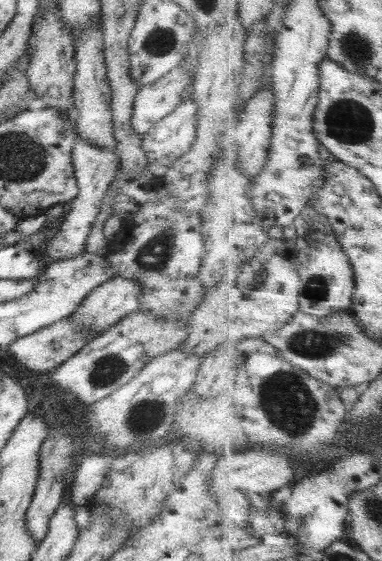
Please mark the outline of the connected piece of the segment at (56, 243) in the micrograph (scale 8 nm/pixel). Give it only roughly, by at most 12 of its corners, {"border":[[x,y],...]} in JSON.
{"border":[[85,139],[71,160],[79,189],[42,245],[47,263],[83,252],[121,163]]}

